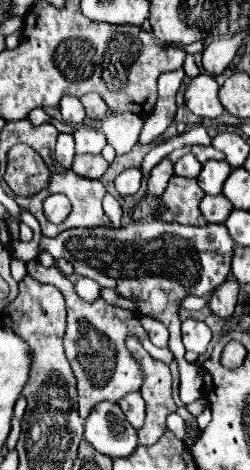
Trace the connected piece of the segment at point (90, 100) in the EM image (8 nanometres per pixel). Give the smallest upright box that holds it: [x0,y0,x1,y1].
[81,93,109,119]

